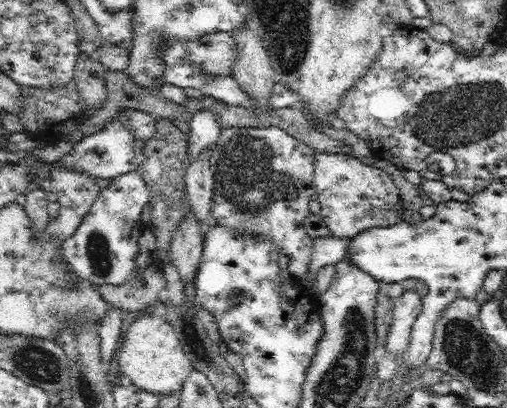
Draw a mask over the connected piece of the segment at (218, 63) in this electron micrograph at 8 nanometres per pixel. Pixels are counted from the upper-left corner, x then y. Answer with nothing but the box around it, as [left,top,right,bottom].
[187,32,234,73]

